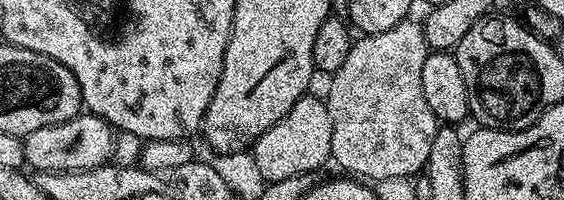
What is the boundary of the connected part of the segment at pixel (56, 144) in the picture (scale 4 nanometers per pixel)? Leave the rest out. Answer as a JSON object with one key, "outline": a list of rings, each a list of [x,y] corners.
{"outline":[[[83,112],[72,120],[64,120],[60,124],[48,124],[44,128],[36,128],[36,132],[25,135],[22,147],[26,157],[25,165],[31,171],[51,170],[91,170],[97,166],[107,165],[111,161],[110,153],[114,150],[115,131],[110,123],[96,115]]]}

